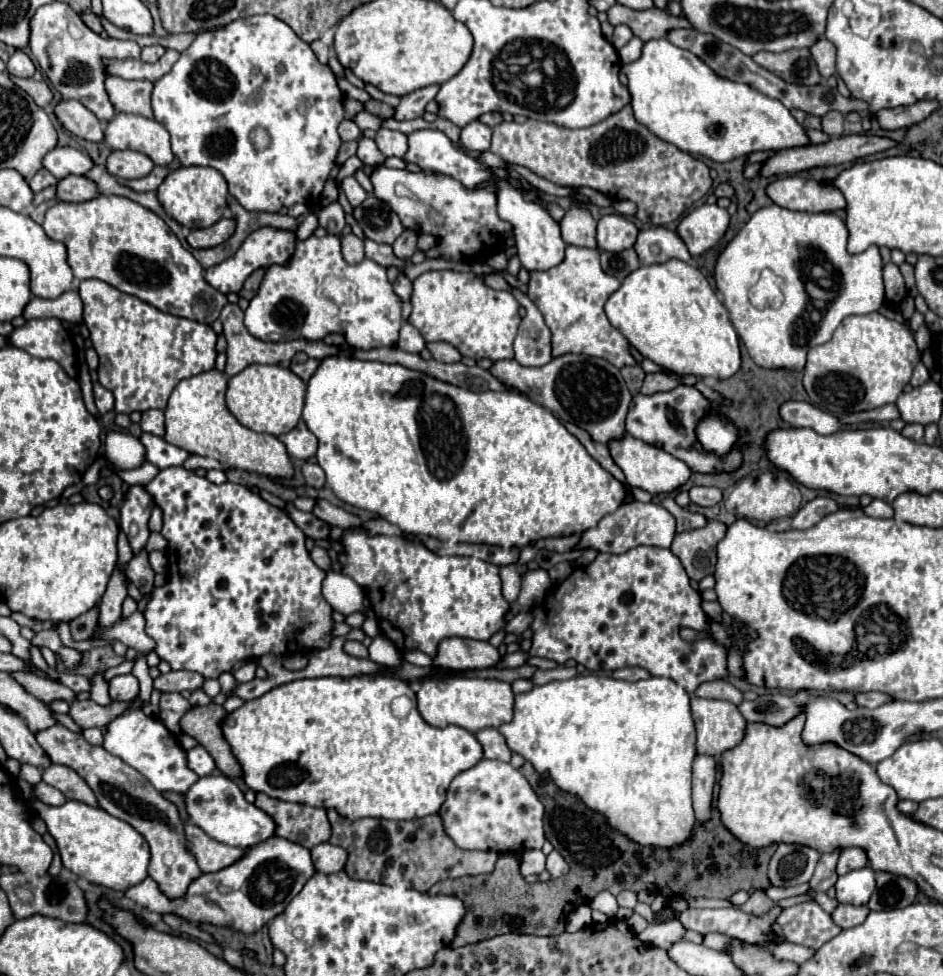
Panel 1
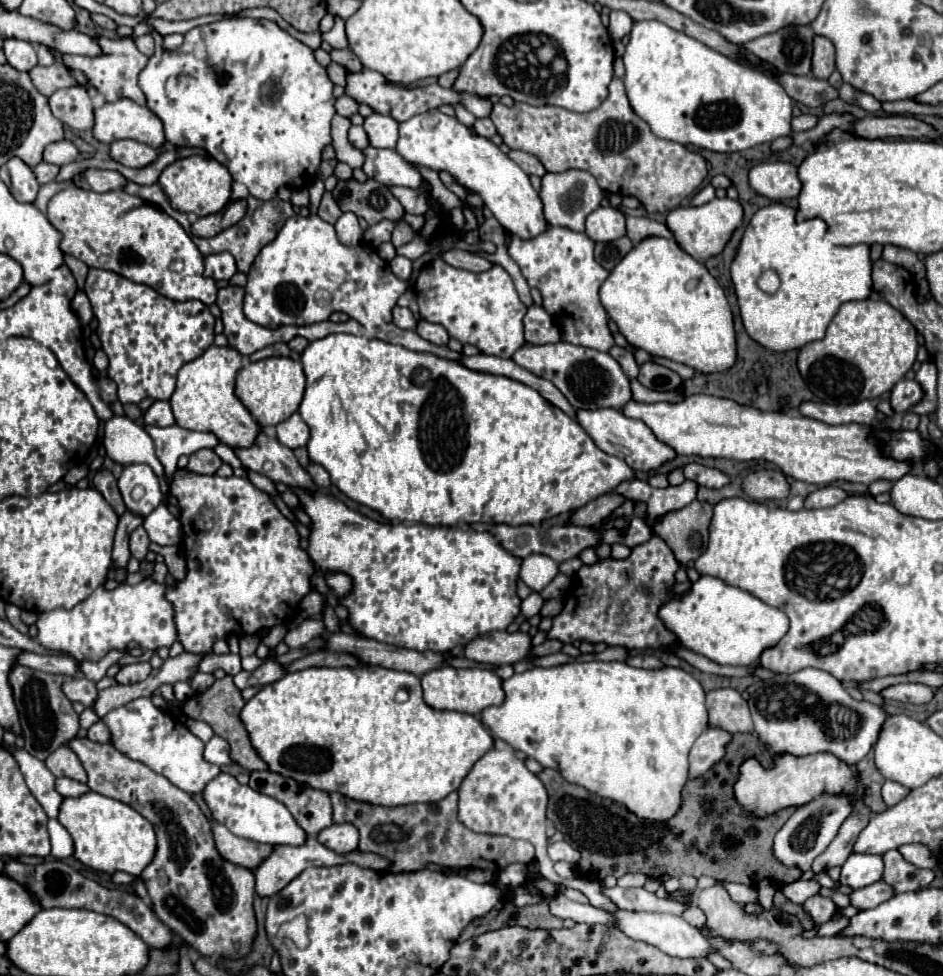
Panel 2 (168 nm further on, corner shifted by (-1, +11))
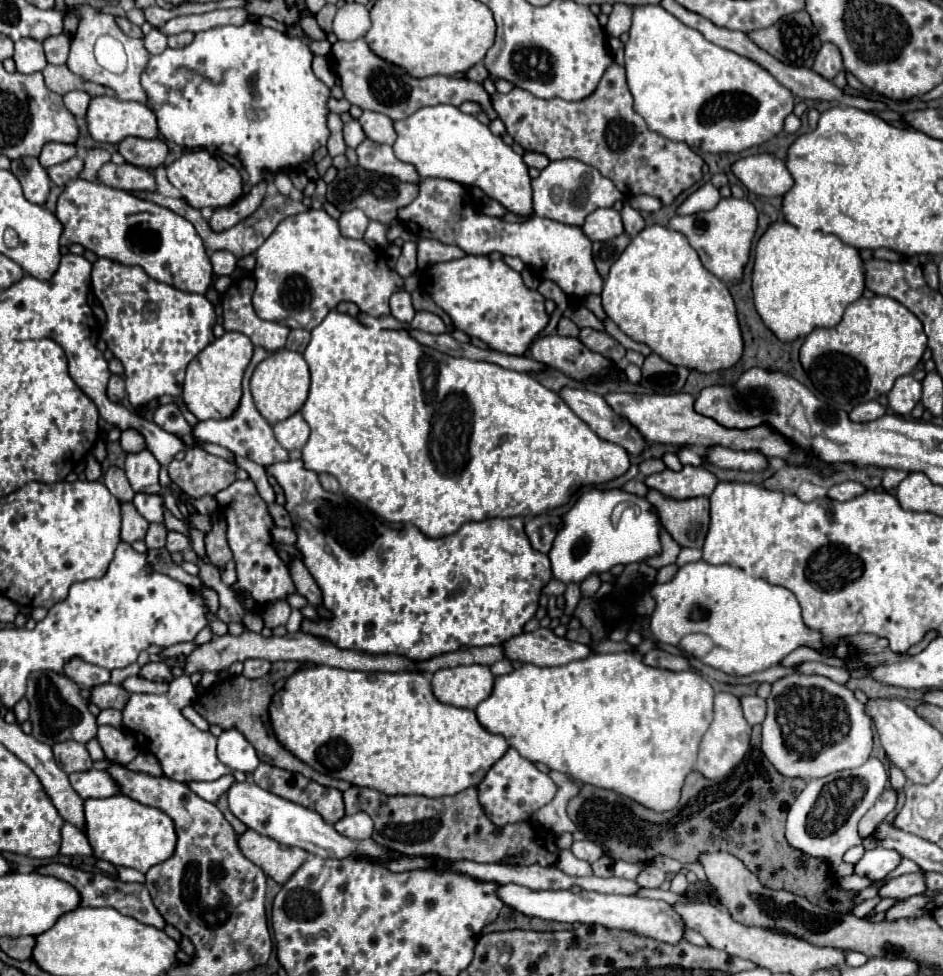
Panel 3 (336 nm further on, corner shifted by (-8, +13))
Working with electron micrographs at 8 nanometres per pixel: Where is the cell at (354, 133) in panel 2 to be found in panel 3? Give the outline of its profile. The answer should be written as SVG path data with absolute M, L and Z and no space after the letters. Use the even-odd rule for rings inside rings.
M353 119L353 121L345 123L345 125L343 125L343 137L345 137L347 147L357 147L357 145L365 139L365 133L363 133L359 121Z

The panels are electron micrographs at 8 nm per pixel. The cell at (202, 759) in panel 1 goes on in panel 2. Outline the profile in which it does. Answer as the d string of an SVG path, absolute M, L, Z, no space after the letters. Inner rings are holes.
M214 735L214 737L206 743L204 759L206 759L208 763L214 763L214 765L228 765L228 763L232 763L228 751L230 751L228 743L226 743L222 737L216 737L216 735Z

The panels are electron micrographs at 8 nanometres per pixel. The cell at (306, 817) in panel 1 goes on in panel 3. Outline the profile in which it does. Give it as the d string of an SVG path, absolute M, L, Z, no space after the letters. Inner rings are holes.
M261 763L253 771L253 781L283 799L317 811L329 823L337 823L345 815L343 793L339 789L323 787L301 773L291 773L269 763Z

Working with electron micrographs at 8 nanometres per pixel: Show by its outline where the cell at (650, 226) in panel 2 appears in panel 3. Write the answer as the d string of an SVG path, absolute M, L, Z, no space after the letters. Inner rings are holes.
M625 199L623 203L625 203L625 205L623 205L623 211L621 211L621 219L623 219L625 233L629 231L629 237L635 237L635 235L645 227L645 221L643 221L643 217L639 215L639 211L635 211L635 209L627 203L627 199Z

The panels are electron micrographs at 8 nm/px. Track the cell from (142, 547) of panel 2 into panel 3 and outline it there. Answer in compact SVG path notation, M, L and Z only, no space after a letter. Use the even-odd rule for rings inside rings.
M121 503L121 513L123 513L123 525L121 525L121 539L127 543L133 543L137 539L145 539L145 531L149 523L145 517L141 517L135 509L133 503Z

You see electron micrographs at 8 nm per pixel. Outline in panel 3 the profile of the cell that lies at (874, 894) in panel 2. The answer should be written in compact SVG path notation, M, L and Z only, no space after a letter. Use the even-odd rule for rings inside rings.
M917 871L911 875L901 875L897 879L891 879L887 885L881 887L879 895L881 897L897 897L897 899L907 899L913 895L923 895L927 891L925 885L925 871Z

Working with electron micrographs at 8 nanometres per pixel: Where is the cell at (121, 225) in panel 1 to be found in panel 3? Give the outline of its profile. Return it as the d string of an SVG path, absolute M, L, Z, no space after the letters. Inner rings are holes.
M75 179L67 183L59 195L55 215L63 225L61 245L65 247L79 243L99 257L123 265L139 265L149 277L189 293L203 295L213 283L211 261L199 233L185 217L165 207L137 199L127 191L107 187L99 181Z

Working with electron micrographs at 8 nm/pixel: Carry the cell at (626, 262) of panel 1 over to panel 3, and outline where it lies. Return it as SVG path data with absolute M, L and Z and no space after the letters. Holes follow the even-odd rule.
M615 239L615 241L609 241L609 243L601 243L601 241L595 241L593 243L593 259L595 259L595 265L597 265L597 271L599 271L599 275L605 279L607 277L607 273L609 273L609 265L617 259L617 247L619 247L619 243L617 243L619 239Z

